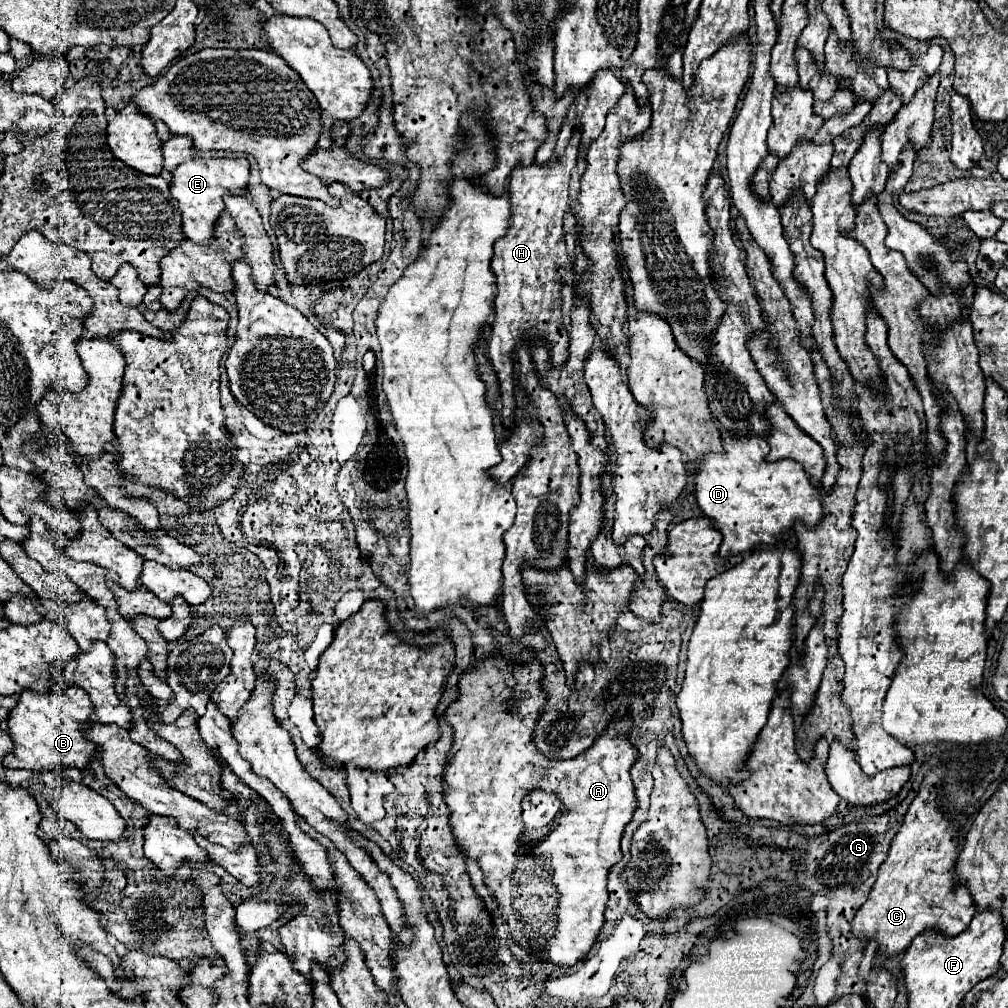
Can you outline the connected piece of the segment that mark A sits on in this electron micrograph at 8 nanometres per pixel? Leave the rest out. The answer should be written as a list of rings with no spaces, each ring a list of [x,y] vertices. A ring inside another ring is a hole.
[[[522,651],[516,657],[498,655],[474,661],[472,669],[460,675],[458,687],[460,697],[446,711],[446,721],[454,729],[454,751],[444,773],[452,833],[462,845],[464,859],[480,863],[484,883],[494,893],[500,913],[508,921],[518,945],[530,949],[534,955],[546,955],[556,966],[570,967],[590,951],[604,925],[608,901],[606,877],[612,865],[622,859],[622,831],[638,807],[630,779],[630,769],[640,759],[638,749],[628,741],[632,719],[624,717],[610,723],[596,743],[578,757],[554,761],[532,747],[532,731],[544,711],[548,693],[544,689],[544,667],[530,651]],[[534,787],[556,791],[566,809],[560,813],[558,825],[546,835],[544,843],[530,847],[520,843],[524,829],[520,803]]]

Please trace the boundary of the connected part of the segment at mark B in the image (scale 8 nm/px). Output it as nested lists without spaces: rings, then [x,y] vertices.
[[[68,687],[62,693],[50,693],[50,695],[38,695],[34,691],[24,691],[18,699],[18,705],[10,711],[10,719],[6,723],[6,731],[14,741],[14,751],[4,757],[4,767],[30,769],[30,771],[38,771],[38,773],[58,771],[58,769],[78,769],[78,771],[88,769],[88,765],[96,753],[96,745],[86,739],[86,735],[84,735],[86,727],[80,727],[80,725],[92,723],[90,715],[92,715],[92,701],[78,687]]]

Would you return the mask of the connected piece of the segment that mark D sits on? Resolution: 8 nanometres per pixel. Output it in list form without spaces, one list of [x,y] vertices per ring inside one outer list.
[[[722,431],[722,447],[724,453],[706,455],[698,463],[694,475],[696,503],[724,537],[724,543],[720,545],[720,557],[730,557],[734,553],[748,553],[756,545],[774,545],[790,535],[792,525],[796,521],[802,521],[806,525],[816,525],[824,517],[820,493],[810,483],[810,477],[804,471],[804,467],[800,467],[800,463],[792,459],[782,459],[774,463],[766,461],[768,455],[766,439],[758,435],[732,435],[732,431]]]

